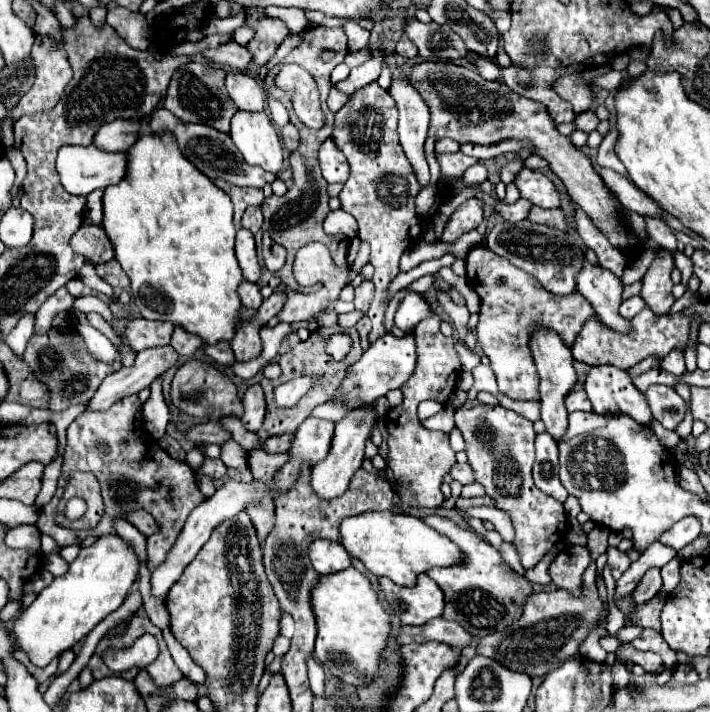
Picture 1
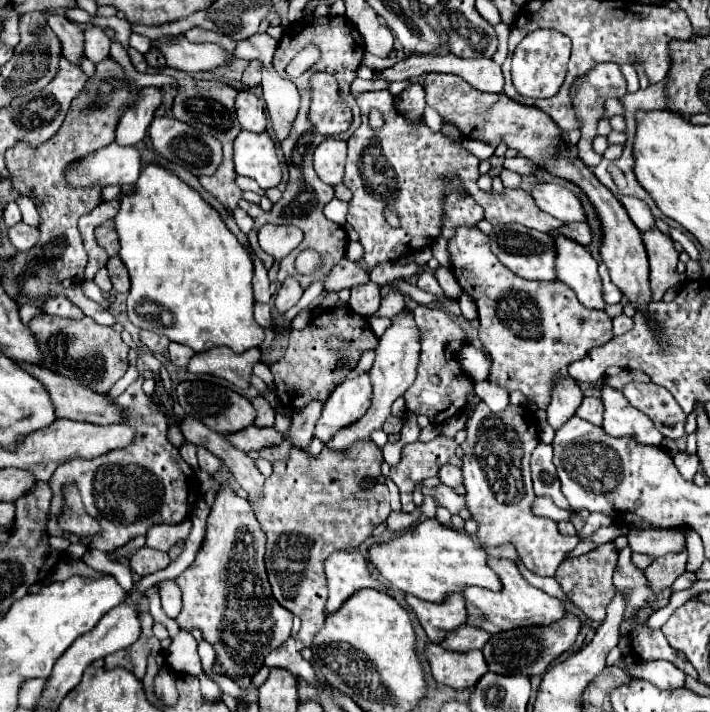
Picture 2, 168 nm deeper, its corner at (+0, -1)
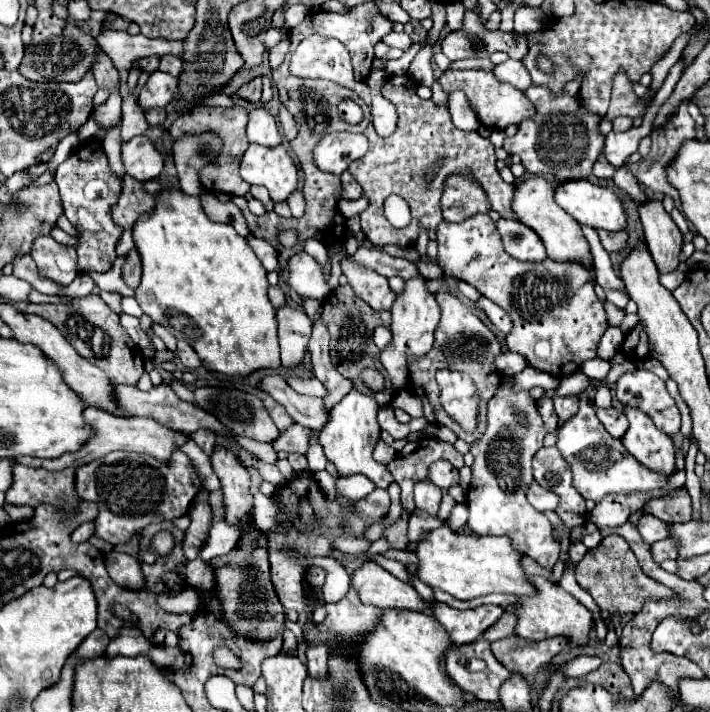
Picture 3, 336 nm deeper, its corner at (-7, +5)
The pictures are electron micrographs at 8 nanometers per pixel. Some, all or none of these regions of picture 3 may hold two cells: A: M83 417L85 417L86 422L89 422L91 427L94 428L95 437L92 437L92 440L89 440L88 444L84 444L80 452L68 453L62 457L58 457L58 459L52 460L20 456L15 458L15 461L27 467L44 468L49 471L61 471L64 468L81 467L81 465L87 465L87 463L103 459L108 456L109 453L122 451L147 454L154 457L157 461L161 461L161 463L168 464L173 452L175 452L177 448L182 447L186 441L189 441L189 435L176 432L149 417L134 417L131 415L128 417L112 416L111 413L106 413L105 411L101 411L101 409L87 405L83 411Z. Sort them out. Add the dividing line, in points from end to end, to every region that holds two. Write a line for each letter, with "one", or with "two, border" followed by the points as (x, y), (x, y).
A: one

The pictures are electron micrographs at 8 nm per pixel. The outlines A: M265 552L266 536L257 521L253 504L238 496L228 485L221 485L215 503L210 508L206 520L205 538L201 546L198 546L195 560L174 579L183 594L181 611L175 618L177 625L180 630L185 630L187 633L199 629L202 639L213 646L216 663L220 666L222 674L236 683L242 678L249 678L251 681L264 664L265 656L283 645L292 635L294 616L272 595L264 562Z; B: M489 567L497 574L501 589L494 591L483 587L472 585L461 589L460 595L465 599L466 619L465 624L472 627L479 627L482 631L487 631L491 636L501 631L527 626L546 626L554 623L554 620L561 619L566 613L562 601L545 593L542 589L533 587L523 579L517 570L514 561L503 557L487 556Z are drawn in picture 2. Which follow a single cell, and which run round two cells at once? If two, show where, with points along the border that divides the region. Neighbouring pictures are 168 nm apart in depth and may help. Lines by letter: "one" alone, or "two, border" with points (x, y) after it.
A: one
B: one

